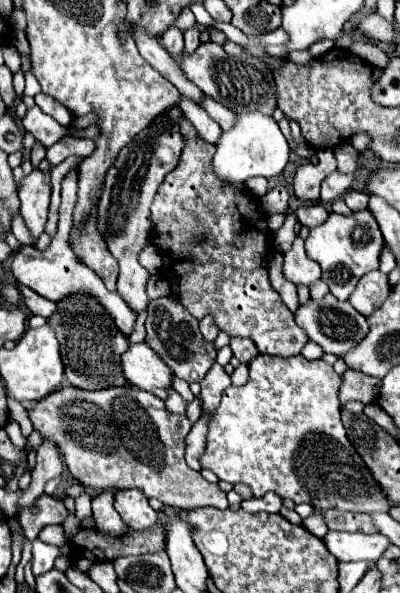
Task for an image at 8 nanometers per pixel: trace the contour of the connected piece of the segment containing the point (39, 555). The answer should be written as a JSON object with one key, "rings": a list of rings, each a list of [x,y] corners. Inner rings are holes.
{"rings":[[[41,539],[33,541],[33,575],[41,575],[45,571],[49,571],[53,567],[53,561],[59,555],[69,555],[71,553],[71,545],[49,545],[43,543]]]}

